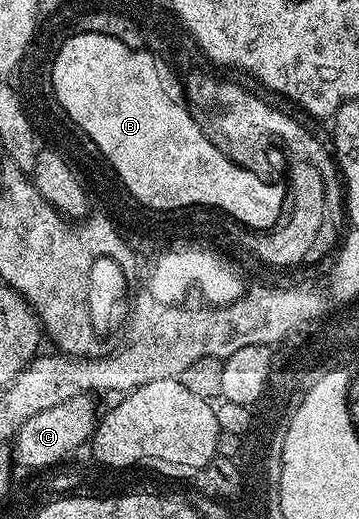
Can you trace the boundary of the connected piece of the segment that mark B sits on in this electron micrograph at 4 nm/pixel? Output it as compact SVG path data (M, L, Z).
M78 34L73 35L62 43L62 59L56 63L54 83L56 90L62 93L63 112L67 119L77 124L83 132L95 142L96 148L100 150L106 161L109 162L110 168L117 174L117 181L122 183L125 190L134 190L137 198L146 198L152 204L154 210L179 210L182 207L225 207L225 212L231 214L232 218L241 223L242 226L249 228L254 232L269 231L277 226L280 221L281 212L287 199L287 187L279 183L266 184L258 180L252 172L236 168L234 162L228 160L225 153L217 145L212 144L198 130L194 130L194 118L181 106L180 103L174 102L172 95L166 91L166 82L164 78L156 76L156 64L147 51L133 50L120 40L112 36L100 34Z

